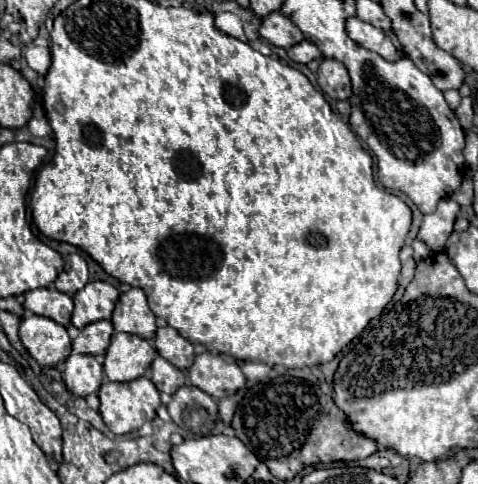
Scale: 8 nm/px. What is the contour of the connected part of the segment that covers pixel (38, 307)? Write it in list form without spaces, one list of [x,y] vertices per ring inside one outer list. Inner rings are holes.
[[[38,288],[24,294],[24,308],[32,314],[46,316],[64,328],[70,326],[70,316],[74,310],[72,296],[58,292],[54,288]]]

